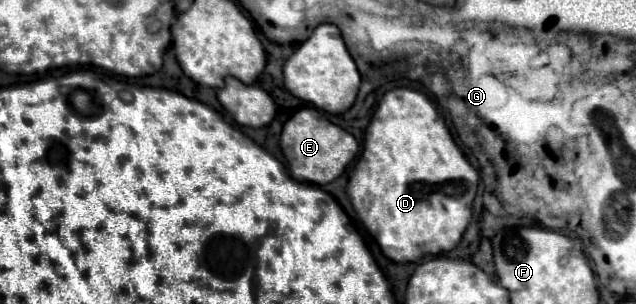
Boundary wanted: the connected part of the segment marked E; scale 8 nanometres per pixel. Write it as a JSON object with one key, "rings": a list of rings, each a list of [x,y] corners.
{"rings":[[[313,107],[299,109],[285,125],[281,133],[281,151],[289,163],[289,171],[293,179],[303,181],[303,183],[315,183],[315,185],[327,185],[333,179],[337,179],[343,169],[353,161],[357,155],[359,143],[351,133],[345,129],[333,125],[327,121],[321,111]]]}

